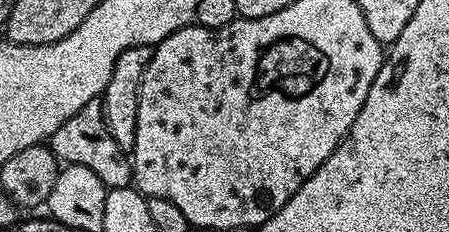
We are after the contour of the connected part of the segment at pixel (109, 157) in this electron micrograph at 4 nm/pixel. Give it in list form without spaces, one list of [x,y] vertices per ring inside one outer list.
[[[91,99],[70,117],[70,121],[62,121],[58,129],[53,133],[50,146],[61,164],[86,165],[98,173],[104,186],[111,189],[114,187],[126,187],[132,183],[132,160],[114,141],[110,130],[106,129],[106,122],[103,121],[103,105],[100,99]]]

